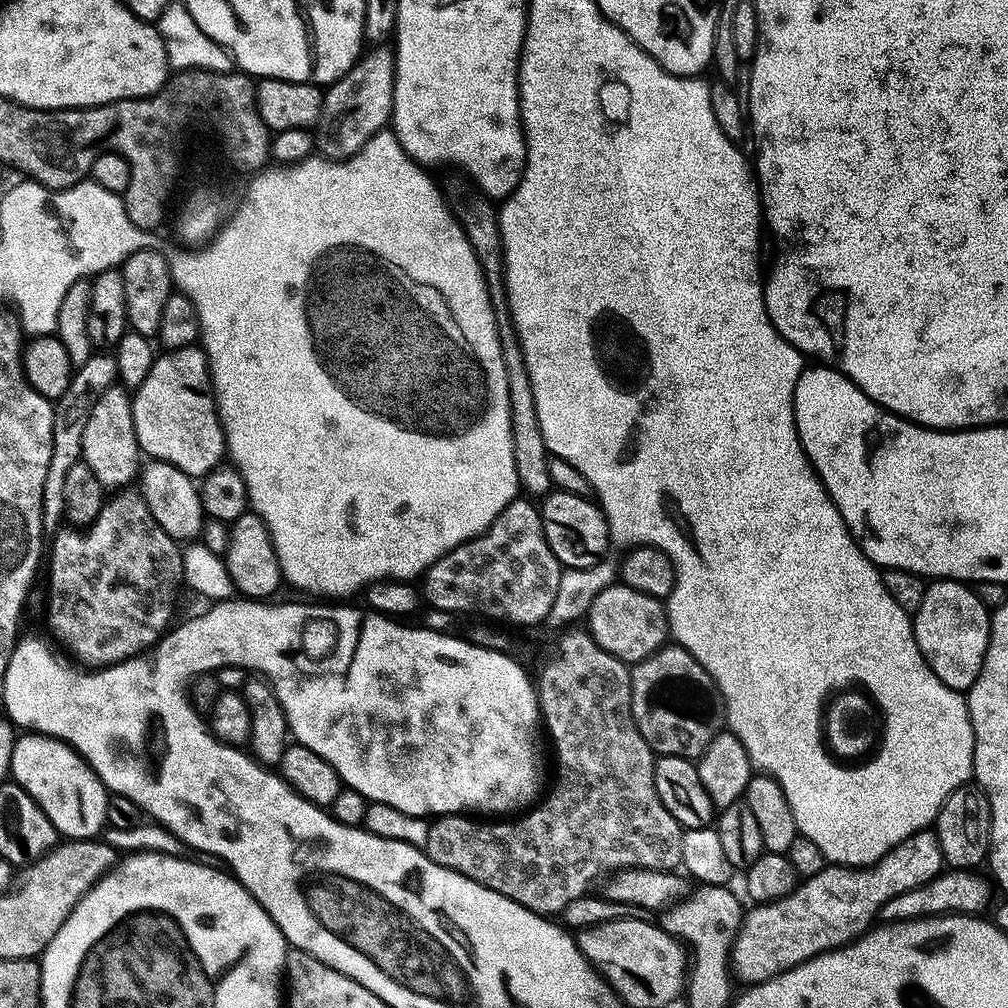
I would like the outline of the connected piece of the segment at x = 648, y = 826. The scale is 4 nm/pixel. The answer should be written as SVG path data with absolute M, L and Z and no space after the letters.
M648 742L644 748L560 748L557 744L552 750L558 764L556 784L549 796L539 801L537 812L529 811L525 820L516 820L513 824L479 824L476 818L464 814L433 819L426 845L429 858L438 866L461 872L491 892L502 894L545 918L563 917L572 902L591 891L590 886L599 876L625 868L672 872L683 865L686 830L658 798L658 758Z

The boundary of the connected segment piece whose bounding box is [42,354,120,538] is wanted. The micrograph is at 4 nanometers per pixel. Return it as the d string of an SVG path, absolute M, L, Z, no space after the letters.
M93 354L85 366L75 371L70 390L61 400L55 401L56 417L54 418L54 454L50 458L50 470L46 474L46 490L42 498L44 511L44 535L55 537L61 528L65 527L68 507L66 506L66 478L74 466L82 463L83 443L86 426L94 408L111 387L120 380L119 362L115 355L100 356Z

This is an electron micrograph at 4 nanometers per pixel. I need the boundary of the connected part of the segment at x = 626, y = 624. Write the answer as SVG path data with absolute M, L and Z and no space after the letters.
M623 584L612 585L595 599L588 615L589 622L588 628L595 641L629 666L635 666L660 651L670 636L665 603Z

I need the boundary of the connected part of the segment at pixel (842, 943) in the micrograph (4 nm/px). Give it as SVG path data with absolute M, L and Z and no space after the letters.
M935 831L919 832L902 842L886 858L882 858L871 868L846 868L843 866L824 866L817 876L809 878L805 884L797 883L792 893L786 898L775 900L772 904L757 904L744 917L744 925L732 945L731 967L737 981L742 980L746 986L764 984L767 980L781 976L784 972L805 964L816 956L826 952L836 952L855 944L862 936L868 935L880 920L880 911L888 902L910 891L918 890L946 872L944 851Z

